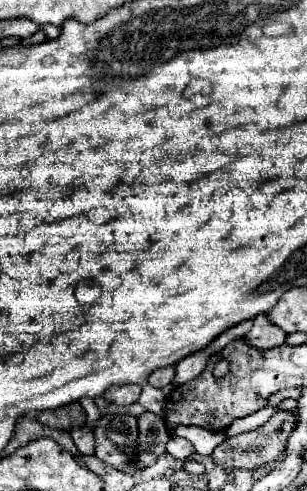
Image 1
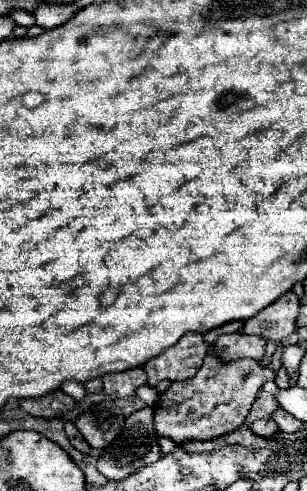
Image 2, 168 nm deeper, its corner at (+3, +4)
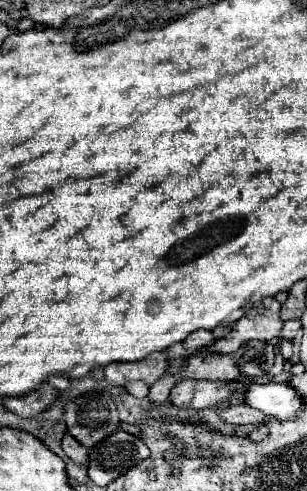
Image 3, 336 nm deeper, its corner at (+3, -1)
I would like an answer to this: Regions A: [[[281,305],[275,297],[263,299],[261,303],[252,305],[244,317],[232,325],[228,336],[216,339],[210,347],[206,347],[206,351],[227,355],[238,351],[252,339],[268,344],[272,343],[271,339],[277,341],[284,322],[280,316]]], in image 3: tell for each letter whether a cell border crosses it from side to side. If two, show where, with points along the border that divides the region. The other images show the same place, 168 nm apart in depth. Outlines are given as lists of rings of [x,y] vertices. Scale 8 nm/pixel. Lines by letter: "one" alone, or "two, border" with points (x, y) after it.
A: one

